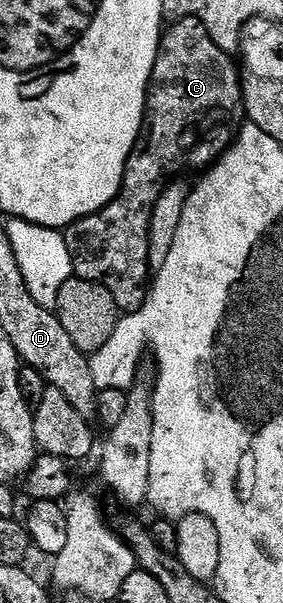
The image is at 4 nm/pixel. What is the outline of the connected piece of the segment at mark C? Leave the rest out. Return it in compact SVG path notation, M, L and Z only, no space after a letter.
M187 16L169 23L160 37L160 49L154 62L152 77L148 83L148 100L144 104L144 124L140 127L140 137L132 148L130 158L126 162L124 177L116 197L102 210L89 216L83 216L64 232L64 241L72 255L72 271L81 280L98 282L98 286L106 286L110 294L114 294L114 302L121 313L139 313L144 305L145 288L150 280L148 251L150 250L150 218L154 214L154 206L164 193L176 172L184 164L184 159L200 144L200 131L212 124L212 148L216 154L223 153L224 135L240 131L246 120L244 111L244 85L242 72L229 53L224 52L210 38L210 30L206 30L200 16Z

